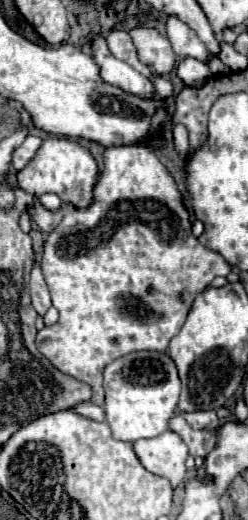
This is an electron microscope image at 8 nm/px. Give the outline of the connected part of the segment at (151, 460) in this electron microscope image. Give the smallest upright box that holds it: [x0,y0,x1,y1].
[135,430,189,488]

